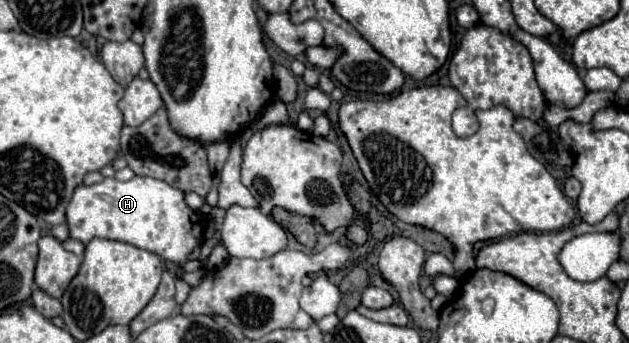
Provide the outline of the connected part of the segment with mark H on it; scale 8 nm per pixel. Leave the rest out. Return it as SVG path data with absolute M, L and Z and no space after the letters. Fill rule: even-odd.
M134 177L130 181L118 181L118 179L104 179L100 183L94 185L78 185L74 189L74 195L68 203L66 209L66 223L70 229L70 237L80 241L80 243L88 243L94 237L102 237L102 239L116 239L116 241L124 241L130 245L136 245L140 249L152 251L168 261L174 263L186 263L186 255L196 249L202 241L202 217L200 213L192 211L186 203L184 203L184 193L166 185L164 181L152 179L152 177Z

